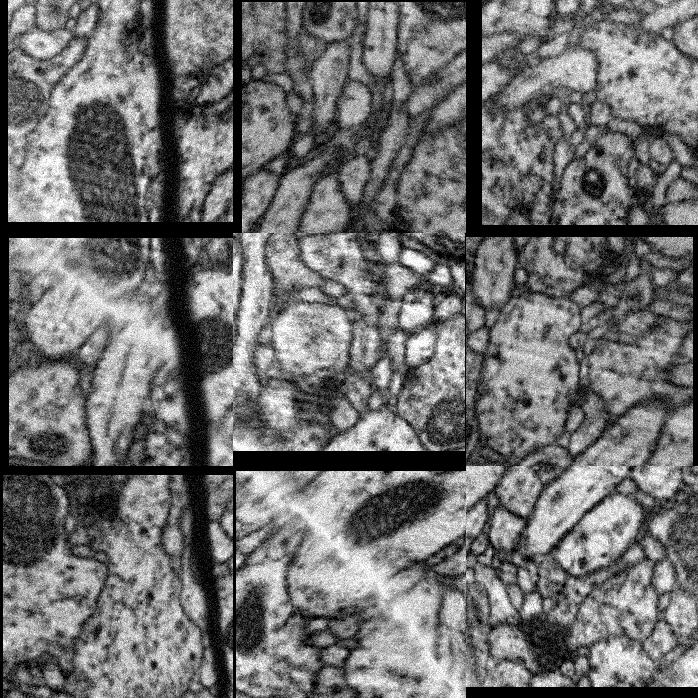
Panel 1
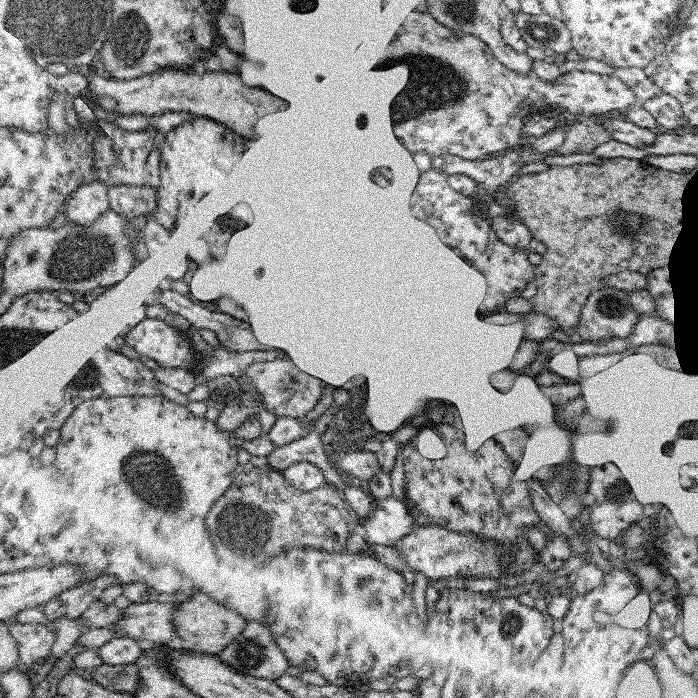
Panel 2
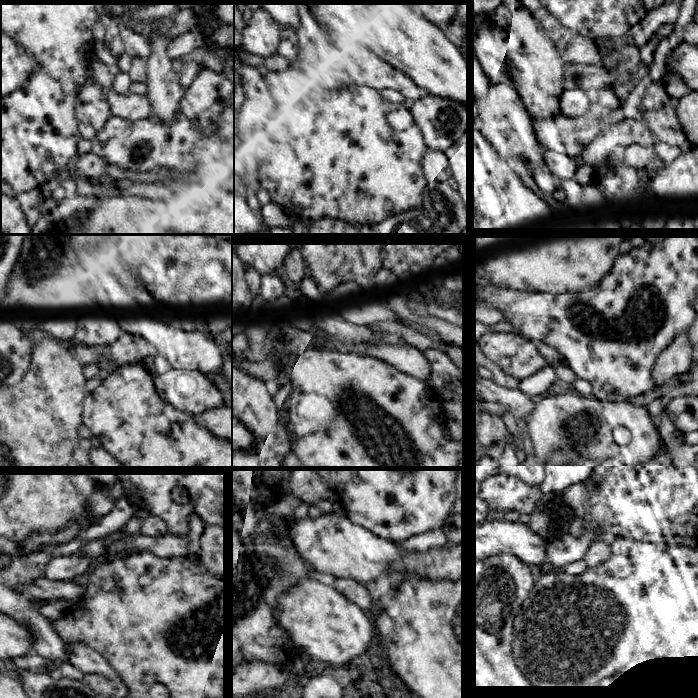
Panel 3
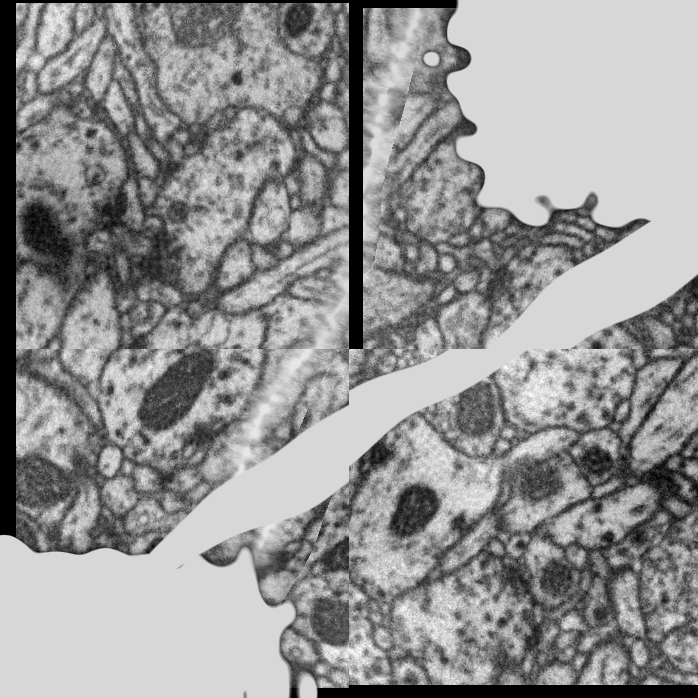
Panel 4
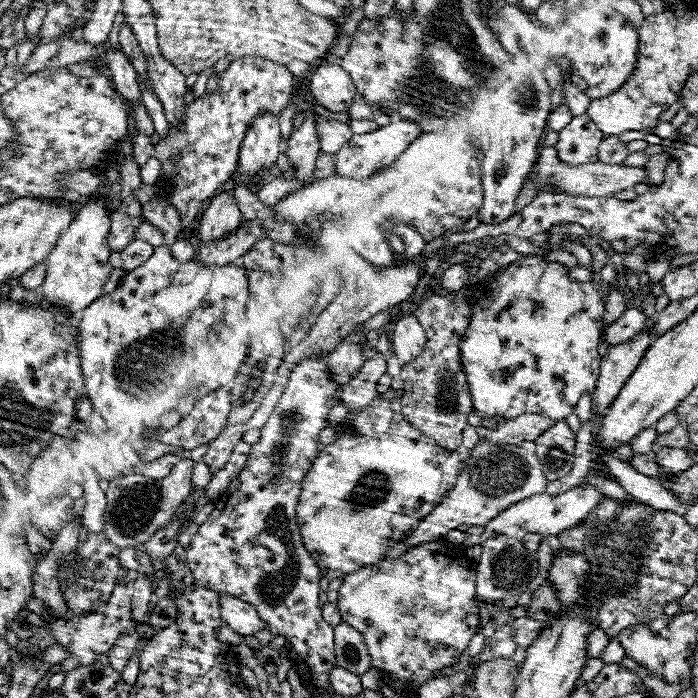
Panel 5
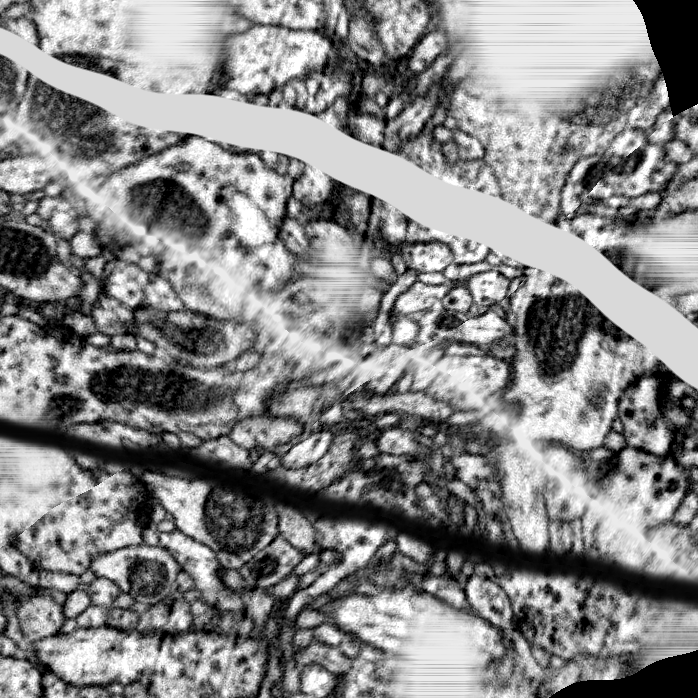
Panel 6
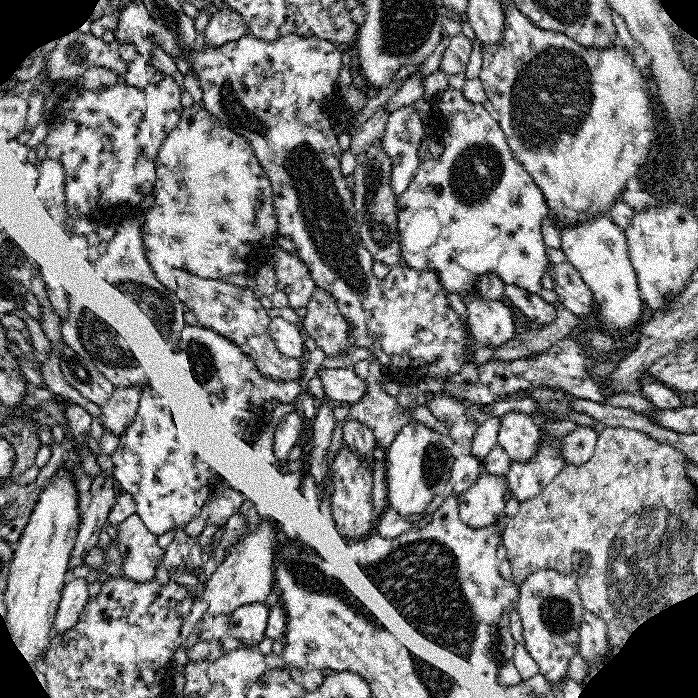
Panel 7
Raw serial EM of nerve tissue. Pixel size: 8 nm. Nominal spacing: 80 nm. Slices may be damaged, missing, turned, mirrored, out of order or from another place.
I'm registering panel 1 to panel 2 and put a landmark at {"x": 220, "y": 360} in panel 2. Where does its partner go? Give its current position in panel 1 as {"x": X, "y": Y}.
{"x": 270, "y": 408}

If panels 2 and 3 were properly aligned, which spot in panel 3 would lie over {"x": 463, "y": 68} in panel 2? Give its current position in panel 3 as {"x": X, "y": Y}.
{"x": 153, "y": 655}

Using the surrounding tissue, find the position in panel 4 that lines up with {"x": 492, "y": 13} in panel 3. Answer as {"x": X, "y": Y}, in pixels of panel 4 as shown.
{"x": 687, "y": 498}

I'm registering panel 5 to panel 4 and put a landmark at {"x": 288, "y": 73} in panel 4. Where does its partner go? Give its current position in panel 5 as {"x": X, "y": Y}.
{"x": 297, "y": 27}

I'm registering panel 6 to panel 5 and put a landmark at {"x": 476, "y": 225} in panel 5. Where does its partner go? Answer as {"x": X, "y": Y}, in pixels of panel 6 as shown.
{"x": 449, "y": 422}

